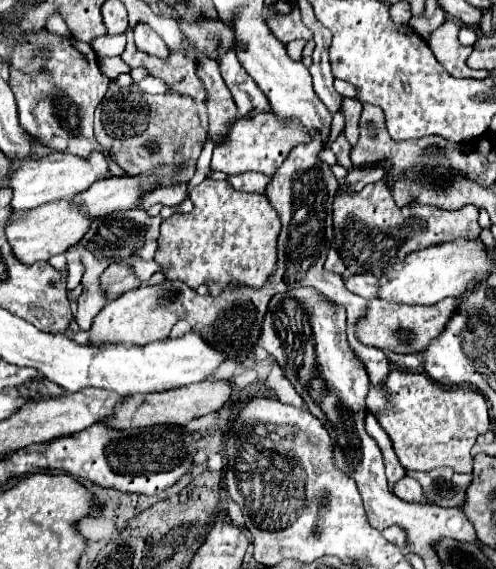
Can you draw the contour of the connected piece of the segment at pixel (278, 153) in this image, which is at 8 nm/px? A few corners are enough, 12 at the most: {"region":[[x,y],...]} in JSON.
{"region":[[276,114],[240,118],[210,168],[272,176],[308,132]]}

